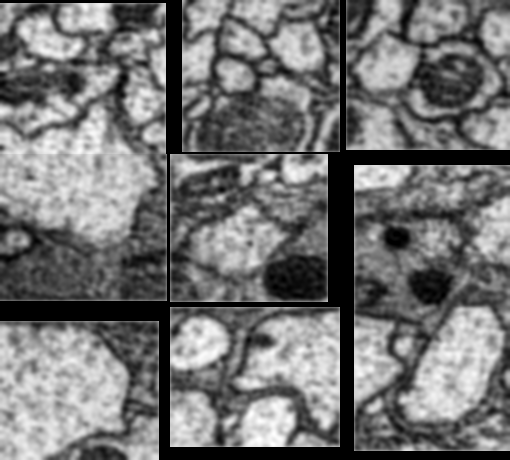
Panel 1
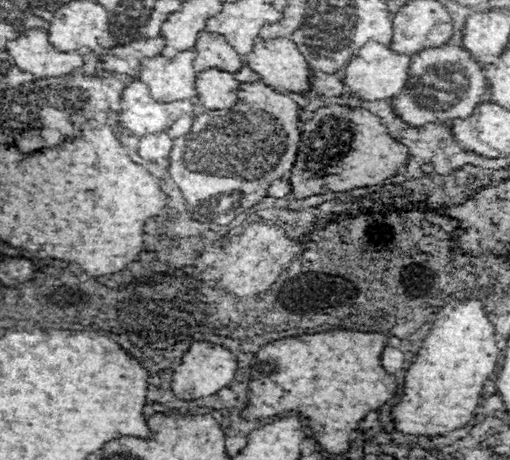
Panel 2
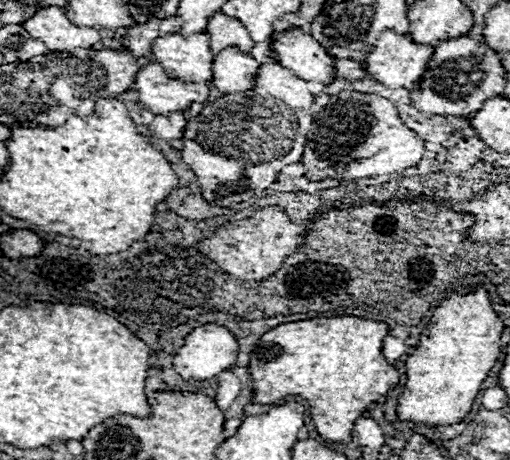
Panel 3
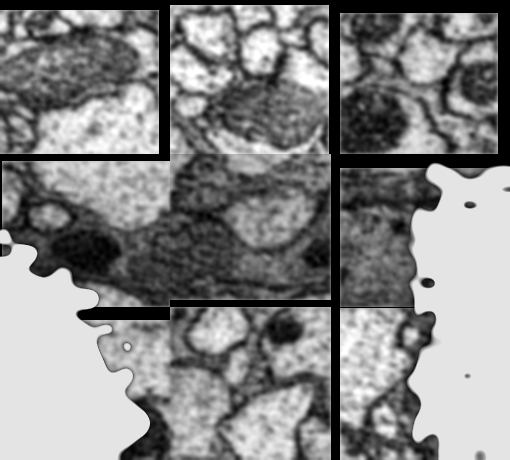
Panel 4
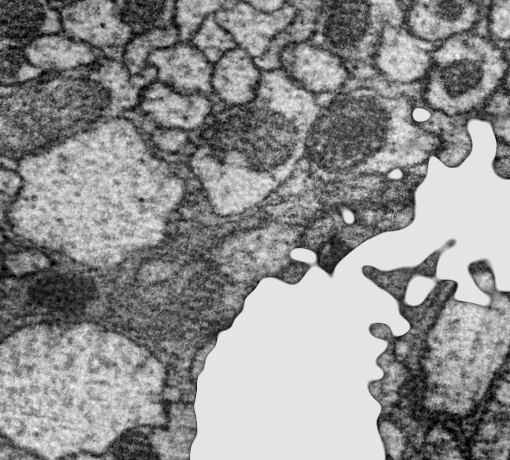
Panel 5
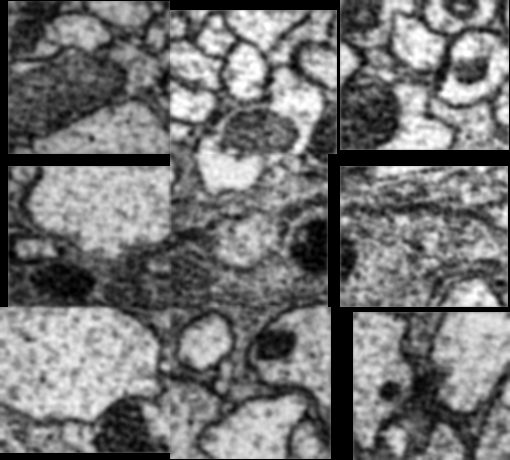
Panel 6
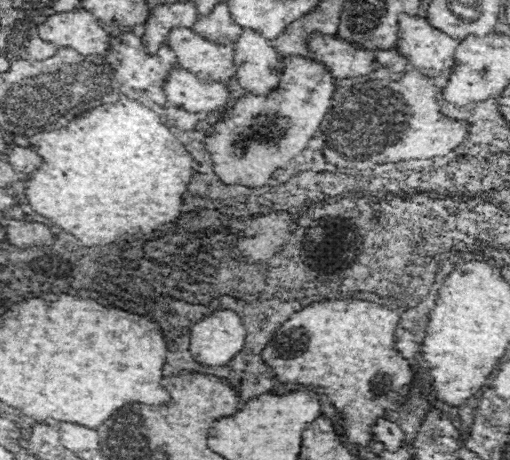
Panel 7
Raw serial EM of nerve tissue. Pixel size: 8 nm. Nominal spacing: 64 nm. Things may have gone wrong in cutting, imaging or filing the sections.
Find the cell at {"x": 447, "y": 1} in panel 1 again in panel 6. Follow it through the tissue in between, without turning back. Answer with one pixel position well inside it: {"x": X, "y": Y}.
{"x": 454, "y": 6}

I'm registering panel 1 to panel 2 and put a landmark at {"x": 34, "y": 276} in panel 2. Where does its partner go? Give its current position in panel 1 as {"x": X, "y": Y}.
{"x": 34, "y": 246}

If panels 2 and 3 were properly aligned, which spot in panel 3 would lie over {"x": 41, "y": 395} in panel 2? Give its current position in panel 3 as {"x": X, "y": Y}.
{"x": 39, "y": 371}

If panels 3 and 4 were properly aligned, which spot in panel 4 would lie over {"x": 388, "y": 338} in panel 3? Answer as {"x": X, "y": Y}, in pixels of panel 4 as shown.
{"x": 404, "y": 327}

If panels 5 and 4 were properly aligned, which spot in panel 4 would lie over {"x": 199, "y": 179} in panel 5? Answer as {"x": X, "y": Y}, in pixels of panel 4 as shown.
{"x": 219, "y": 146}

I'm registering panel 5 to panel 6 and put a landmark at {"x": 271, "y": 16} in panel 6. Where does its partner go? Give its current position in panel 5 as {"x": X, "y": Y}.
{"x": 264, "y": 17}

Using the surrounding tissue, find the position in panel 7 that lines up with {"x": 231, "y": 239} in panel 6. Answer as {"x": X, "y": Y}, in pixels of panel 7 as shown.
{"x": 244, "y": 239}

